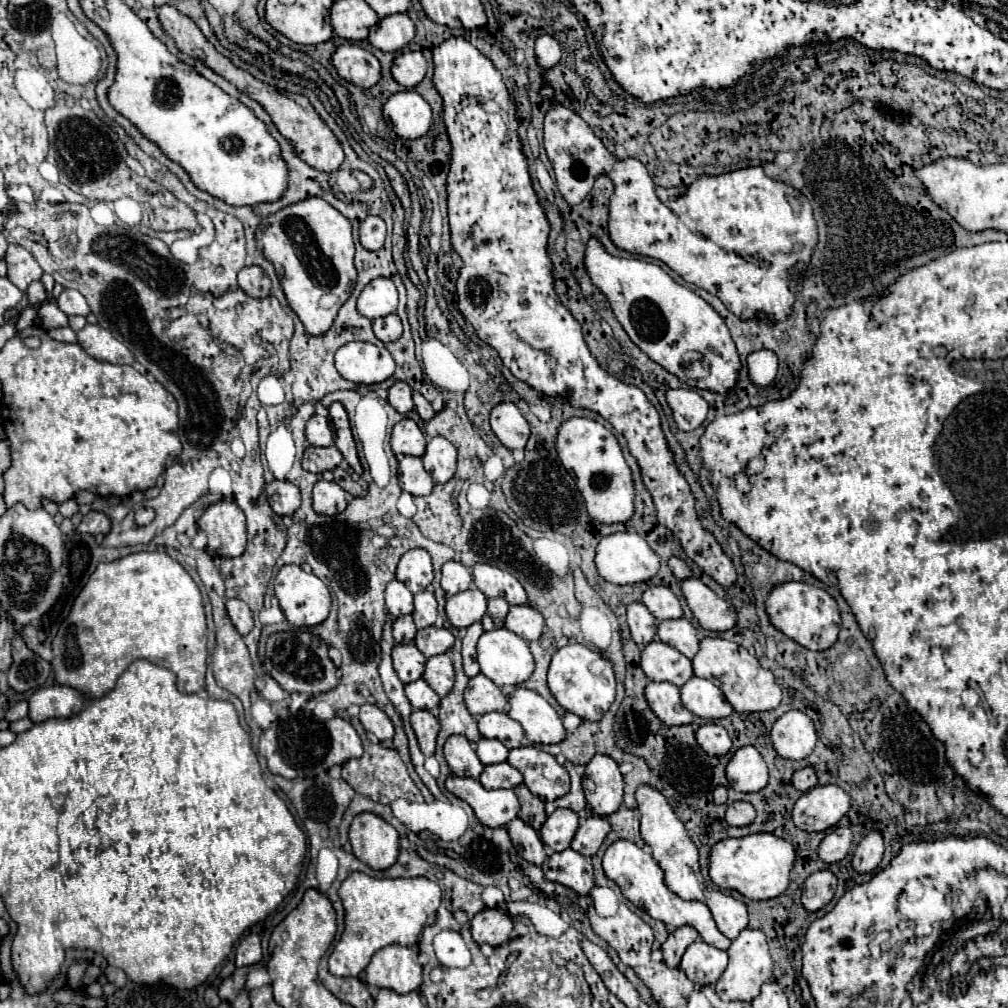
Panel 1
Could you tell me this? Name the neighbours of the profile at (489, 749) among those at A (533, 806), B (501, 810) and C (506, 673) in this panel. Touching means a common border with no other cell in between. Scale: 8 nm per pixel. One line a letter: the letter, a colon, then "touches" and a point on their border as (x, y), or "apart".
A: apart
B: apart
C: apart

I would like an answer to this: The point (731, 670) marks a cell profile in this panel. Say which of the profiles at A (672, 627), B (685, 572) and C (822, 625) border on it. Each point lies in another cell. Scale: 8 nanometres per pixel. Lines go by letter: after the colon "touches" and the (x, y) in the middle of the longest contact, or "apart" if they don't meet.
A: touches (697, 650)
B: apart
C: apart

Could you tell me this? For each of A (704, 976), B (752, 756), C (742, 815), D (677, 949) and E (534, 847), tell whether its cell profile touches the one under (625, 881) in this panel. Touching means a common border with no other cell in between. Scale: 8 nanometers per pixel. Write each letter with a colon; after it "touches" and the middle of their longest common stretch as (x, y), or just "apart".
A: touches (712, 944)
B: apart
C: apart
D: touches (690, 926)
E: apart

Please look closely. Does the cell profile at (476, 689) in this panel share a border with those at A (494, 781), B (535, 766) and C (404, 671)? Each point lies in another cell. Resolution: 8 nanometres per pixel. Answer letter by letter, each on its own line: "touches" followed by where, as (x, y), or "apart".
A: apart
B: apart
C: apart

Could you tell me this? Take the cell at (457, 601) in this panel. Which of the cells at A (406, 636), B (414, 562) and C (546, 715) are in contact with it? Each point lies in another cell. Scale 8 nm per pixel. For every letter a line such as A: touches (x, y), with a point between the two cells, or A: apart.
A: apart
B: apart
C: apart

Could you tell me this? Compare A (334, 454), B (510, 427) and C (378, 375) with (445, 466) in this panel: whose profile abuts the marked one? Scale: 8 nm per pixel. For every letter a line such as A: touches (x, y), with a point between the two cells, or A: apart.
A: apart
B: apart
C: apart

